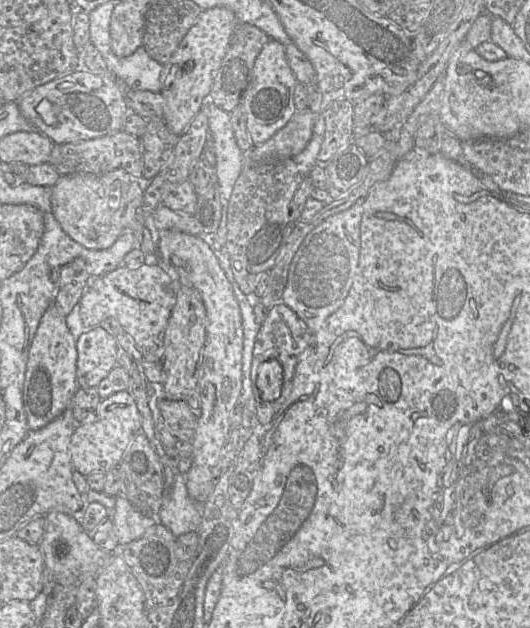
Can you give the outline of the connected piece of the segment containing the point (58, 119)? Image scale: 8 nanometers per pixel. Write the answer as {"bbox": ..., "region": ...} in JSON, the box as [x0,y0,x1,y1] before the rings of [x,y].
{"bbox":[17,68,130,144],"region":[[[80,68],[35,87],[17,102],[22,115],[54,144],[74,143],[123,129],[130,110],[122,83]]]}

